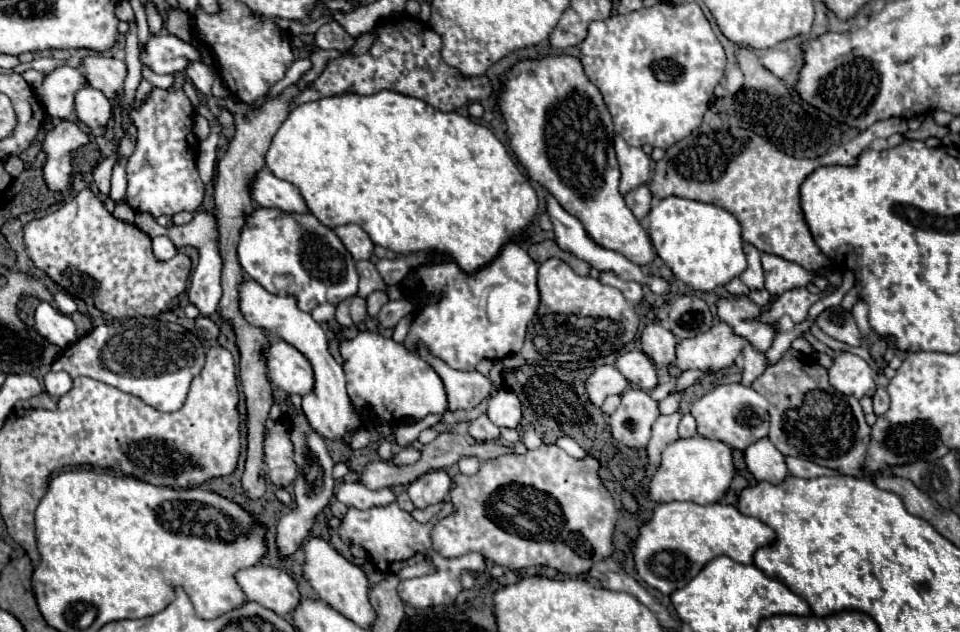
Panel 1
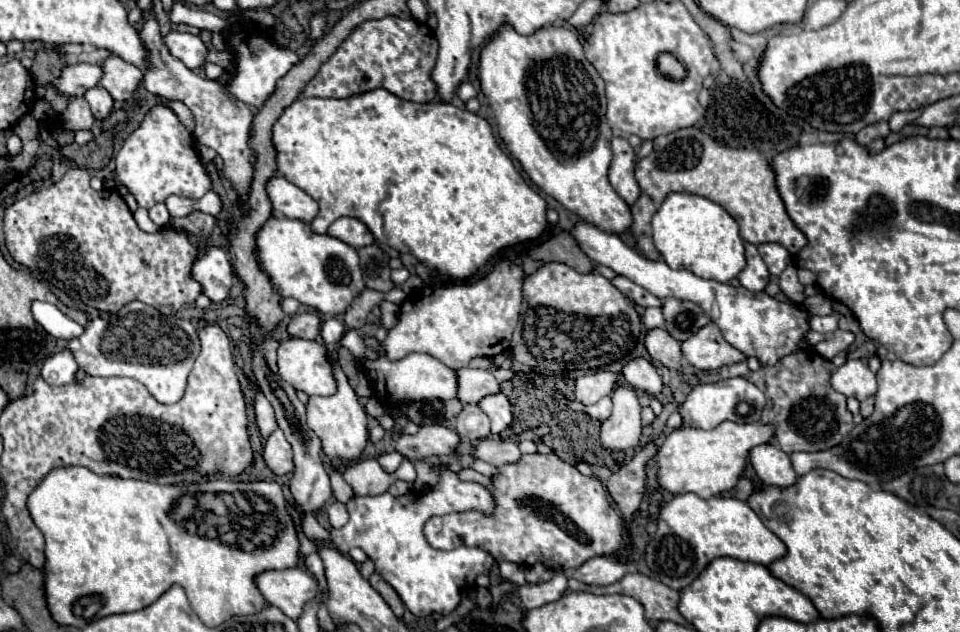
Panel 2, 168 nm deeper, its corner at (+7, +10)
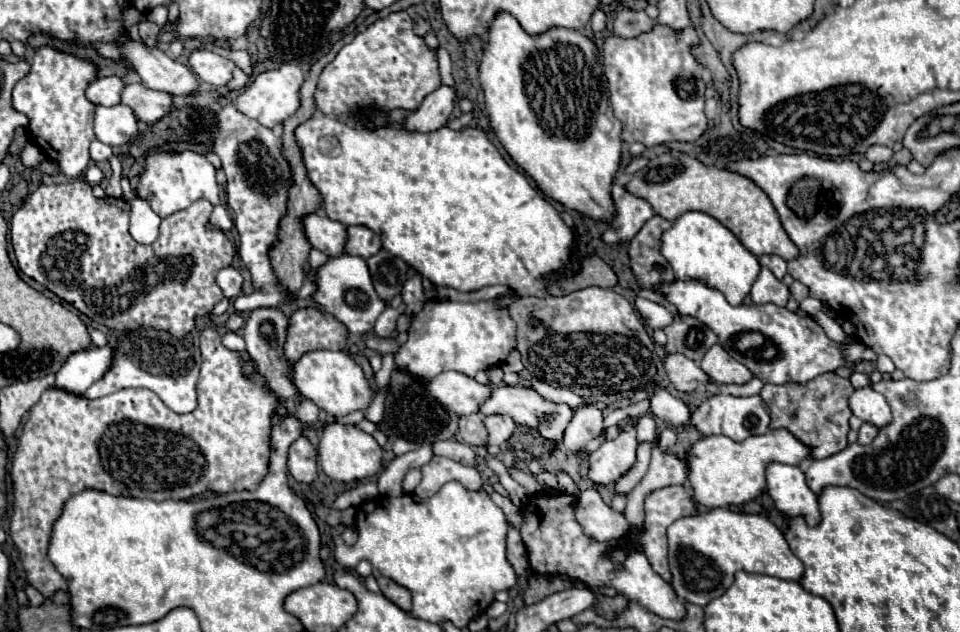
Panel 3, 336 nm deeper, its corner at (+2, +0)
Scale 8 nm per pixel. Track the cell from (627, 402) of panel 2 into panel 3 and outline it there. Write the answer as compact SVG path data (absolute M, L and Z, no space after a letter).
M627 418L615 440L605 440L589 456L589 478L593 484L611 484L619 480L637 462L637 424Z

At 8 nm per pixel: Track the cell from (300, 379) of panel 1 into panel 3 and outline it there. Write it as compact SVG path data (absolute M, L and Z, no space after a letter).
M313 350L303 354L297 362L293 362L291 380L301 396L305 396L331 416L347 416L353 410L365 410L373 398L361 366L355 364L355 360L343 350Z

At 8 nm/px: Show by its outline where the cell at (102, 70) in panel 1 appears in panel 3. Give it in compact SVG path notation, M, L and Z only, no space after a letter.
M139 82L127 84L121 92L121 102L133 110L137 120L153 124L171 110L171 94L151 90Z

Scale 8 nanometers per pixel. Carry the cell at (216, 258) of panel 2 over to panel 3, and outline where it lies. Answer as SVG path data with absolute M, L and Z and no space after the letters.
M231 266L223 268L223 270L219 270L219 274L217 274L215 280L217 280L217 286L223 290L223 296L227 300L233 300L233 298L237 298L241 294L243 278L241 278L239 270L235 270Z

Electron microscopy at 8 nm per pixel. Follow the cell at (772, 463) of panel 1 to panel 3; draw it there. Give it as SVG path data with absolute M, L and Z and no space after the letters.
M773 462L765 470L767 492L773 498L777 510L787 516L805 516L807 524L817 524L821 520L817 496L805 484L803 470L791 464Z

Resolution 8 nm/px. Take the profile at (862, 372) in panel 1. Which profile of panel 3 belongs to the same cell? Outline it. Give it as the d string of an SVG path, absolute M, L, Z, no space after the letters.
M871 386L857 388L849 396L849 408L857 418L861 418L863 422L871 422L877 428L889 424L889 420L891 420L891 408L889 408L885 396L875 392Z

